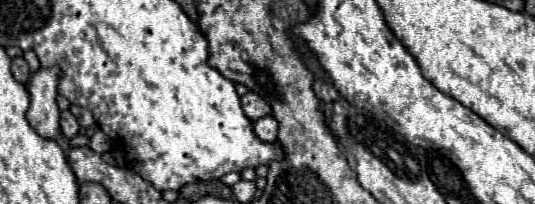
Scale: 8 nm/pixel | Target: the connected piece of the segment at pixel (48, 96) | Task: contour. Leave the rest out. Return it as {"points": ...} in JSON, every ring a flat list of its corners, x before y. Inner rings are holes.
{"points":[[58,68,38,70,28,84,28,92,30,92,30,108,26,112,28,124,42,138,48,138,48,140,56,140,60,132,56,84,58,84]]}

